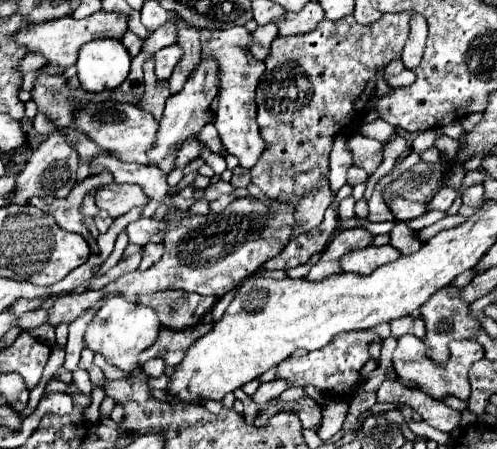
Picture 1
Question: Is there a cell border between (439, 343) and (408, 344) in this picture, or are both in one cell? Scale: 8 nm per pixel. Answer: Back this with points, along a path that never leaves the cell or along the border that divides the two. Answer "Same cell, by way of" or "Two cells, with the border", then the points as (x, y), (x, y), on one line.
Two cells, with the border (423, 340), (426, 356), (431, 358), (431, 361), (438, 363), (448, 361), (450, 344), (453, 341), (475, 340)

